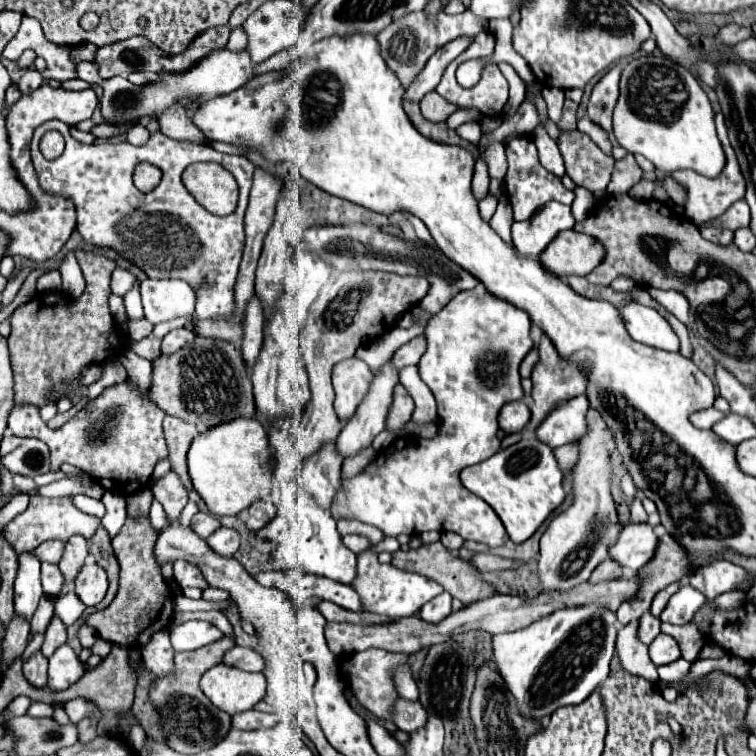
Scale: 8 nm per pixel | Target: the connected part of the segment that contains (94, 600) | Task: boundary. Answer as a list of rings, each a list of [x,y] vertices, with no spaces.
[[[86,563],[74,579],[74,593],[86,607],[96,607],[106,595],[106,587],[106,573],[96,563]]]

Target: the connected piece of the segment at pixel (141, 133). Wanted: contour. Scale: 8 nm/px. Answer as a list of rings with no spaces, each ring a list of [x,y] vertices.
[[[140,124],[133,126],[127,134],[128,141],[136,146],[146,143],[149,137],[150,132]]]

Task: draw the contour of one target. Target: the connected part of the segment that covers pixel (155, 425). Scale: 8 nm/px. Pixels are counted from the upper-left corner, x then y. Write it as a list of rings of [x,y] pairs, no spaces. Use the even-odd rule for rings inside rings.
[[[130,383],[122,387],[106,389],[98,399],[88,401],[88,405],[62,429],[48,429],[40,419],[36,405],[18,405],[8,417],[8,429],[16,437],[38,437],[50,447],[52,471],[60,469],[62,463],[72,463],[84,469],[92,477],[104,477],[106,487],[126,489],[126,495],[138,491],[150,481],[154,465],[160,457],[166,457],[166,441],[162,435],[162,411],[150,403],[148,395],[140,395]]]

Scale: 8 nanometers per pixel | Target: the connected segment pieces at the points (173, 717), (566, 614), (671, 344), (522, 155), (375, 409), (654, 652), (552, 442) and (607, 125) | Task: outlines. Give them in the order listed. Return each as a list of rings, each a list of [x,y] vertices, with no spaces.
[[[220,639],[212,645],[206,645],[196,651],[174,653],[174,673],[166,677],[158,677],[150,687],[150,703],[158,711],[158,721],[162,727],[162,737],[168,747],[176,753],[200,753],[204,749],[220,743],[230,731],[230,715],[214,709],[214,705],[200,691],[200,677],[210,667],[218,665],[224,651],[234,647],[232,639]]]
[[[588,603],[554,611],[520,631],[492,635],[492,649],[522,715],[542,719],[558,707],[582,703],[596,691],[608,677],[616,635],[616,613]]]
[[[632,301],[620,309],[620,315],[634,341],[652,345],[652,347],[658,347],[664,351],[680,349],[678,335],[672,331],[670,323],[658,311]]]
[[[514,137],[506,143],[506,159],[508,159],[508,171],[504,177],[506,183],[506,195],[514,209],[514,221],[526,221],[530,215],[540,209],[548,201],[558,201],[564,205],[570,205],[574,201],[574,193],[568,191],[560,177],[546,171],[538,161],[538,151],[532,141],[532,137]]]
[[[386,361],[380,371],[374,375],[372,383],[370,383],[370,391],[366,393],[364,401],[358,405],[356,413],[352,415],[352,419],[342,427],[338,439],[336,439],[336,445],[338,445],[338,451],[342,453],[342,457],[352,457],[356,451],[364,449],[364,447],[370,447],[372,445],[372,439],[386,429],[386,417],[388,417],[388,409],[392,405],[392,393],[394,393],[394,387],[398,385],[398,371],[392,367],[392,361]]]
[[[660,633],[652,643],[650,643],[650,659],[654,665],[666,665],[672,663],[674,659],[680,657],[680,649],[678,643],[674,641],[674,637]]]
[[[586,394],[572,397],[562,407],[556,407],[538,425],[536,437],[548,447],[560,447],[578,441],[586,433],[586,411],[590,403]]]
[[[618,65],[610,67],[610,71],[594,85],[594,91],[588,101],[588,117],[608,133],[612,131],[612,109],[618,101],[620,71],[622,69]]]

